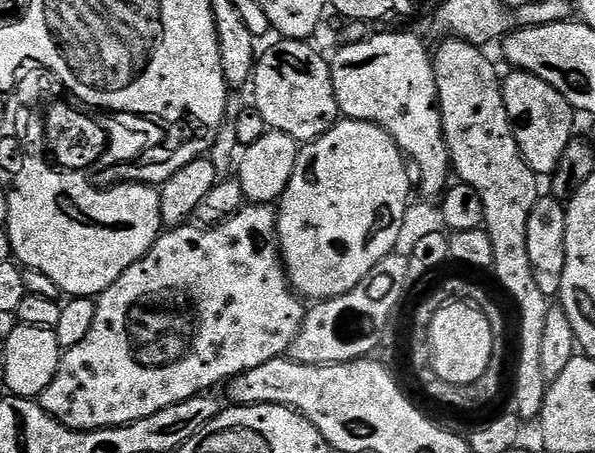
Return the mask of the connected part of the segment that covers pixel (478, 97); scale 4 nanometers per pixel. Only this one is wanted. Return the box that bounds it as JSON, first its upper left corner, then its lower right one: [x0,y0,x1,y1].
[432,37,551,420]

